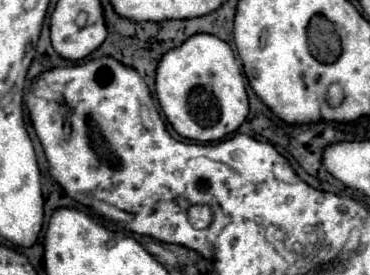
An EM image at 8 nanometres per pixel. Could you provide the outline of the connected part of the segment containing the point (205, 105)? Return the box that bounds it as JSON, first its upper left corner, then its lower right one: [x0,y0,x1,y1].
[157,34,249,142]

